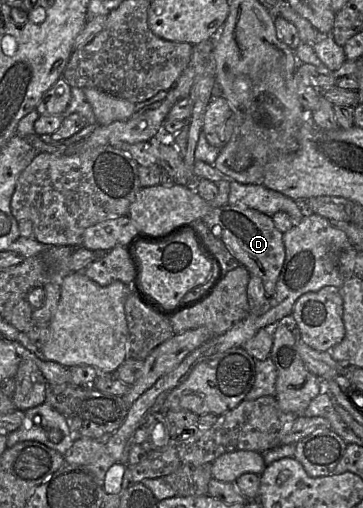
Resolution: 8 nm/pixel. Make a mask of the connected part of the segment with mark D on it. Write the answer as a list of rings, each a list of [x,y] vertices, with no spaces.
[[[227,204],[210,211],[202,221],[225,244],[240,266],[262,280],[265,293],[272,297],[285,260],[283,233],[275,227],[272,218],[248,207]]]

